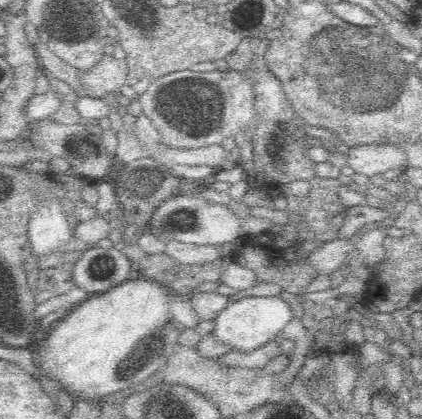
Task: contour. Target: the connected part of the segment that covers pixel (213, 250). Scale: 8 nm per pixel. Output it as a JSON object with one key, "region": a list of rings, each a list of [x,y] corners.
{"region":[[[179,240],[167,241],[164,252],[183,265],[201,265],[222,258],[220,246],[179,243]]]}

